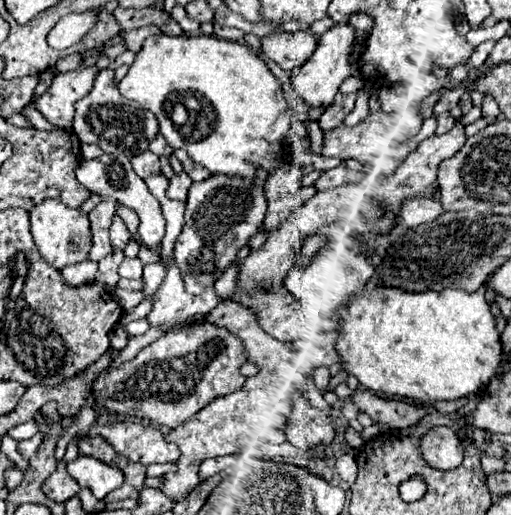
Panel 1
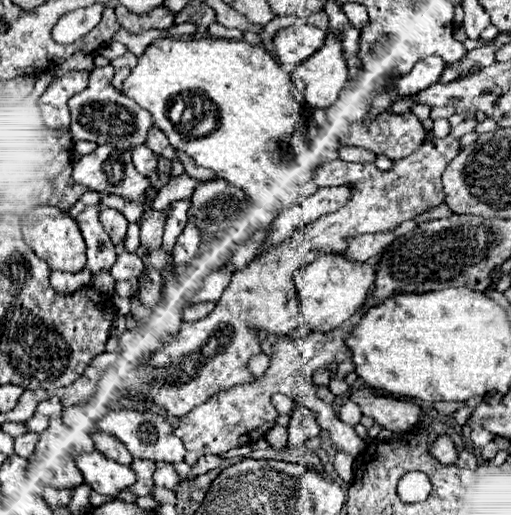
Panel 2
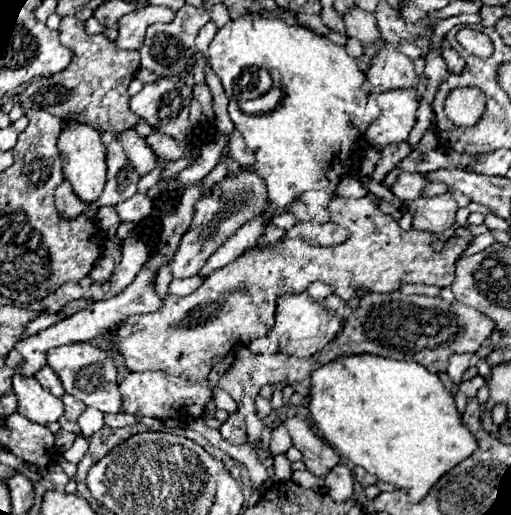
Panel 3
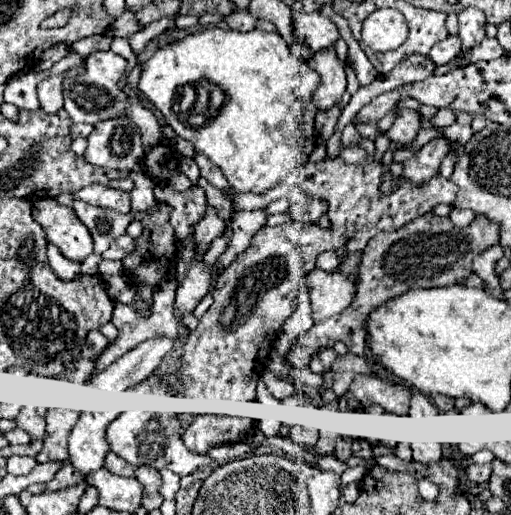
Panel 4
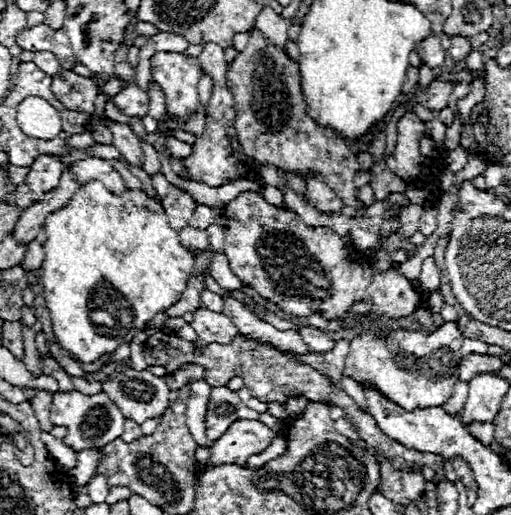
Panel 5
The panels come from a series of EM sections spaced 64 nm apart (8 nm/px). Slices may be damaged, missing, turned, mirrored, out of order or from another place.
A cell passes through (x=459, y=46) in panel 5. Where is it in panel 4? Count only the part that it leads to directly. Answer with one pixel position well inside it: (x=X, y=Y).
(x=477, y=474)

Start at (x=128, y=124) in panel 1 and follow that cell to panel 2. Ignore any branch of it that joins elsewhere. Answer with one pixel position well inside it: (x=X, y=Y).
(x=100, y=114)

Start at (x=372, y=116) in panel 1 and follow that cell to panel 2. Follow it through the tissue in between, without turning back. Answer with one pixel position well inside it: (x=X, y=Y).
(x=397, y=137)

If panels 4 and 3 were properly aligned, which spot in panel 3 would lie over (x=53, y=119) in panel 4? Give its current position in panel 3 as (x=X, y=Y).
(x=123, y=52)

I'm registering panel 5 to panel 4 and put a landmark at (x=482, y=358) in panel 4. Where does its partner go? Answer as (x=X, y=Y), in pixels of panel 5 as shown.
(x=366, y=34)

